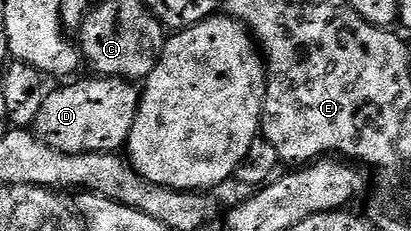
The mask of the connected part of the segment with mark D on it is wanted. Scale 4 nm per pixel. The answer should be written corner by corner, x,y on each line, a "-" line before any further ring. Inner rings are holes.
94,76
91,79
91,82
71,81
59,85
62,86
59,90
51,89
47,93
32,129
44,144
56,148
56,152
113,154
125,147
136,120
139,87
124,78

